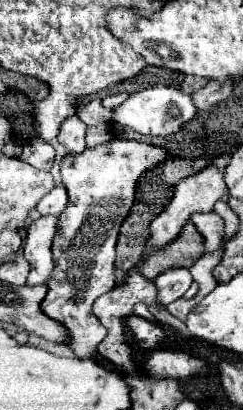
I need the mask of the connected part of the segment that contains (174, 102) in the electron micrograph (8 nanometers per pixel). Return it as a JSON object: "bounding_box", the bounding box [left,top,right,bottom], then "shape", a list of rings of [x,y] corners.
{"bounding_box":[112,85,196,135],"shape":[[[156,85],[156,87],[148,87],[144,91],[132,93],[122,105],[118,105],[114,109],[112,121],[122,127],[128,127],[136,133],[142,133],[142,135],[170,135],[170,133],[176,133],[194,115],[196,115],[196,107],[192,105],[190,95],[186,95],[174,87]]]}

